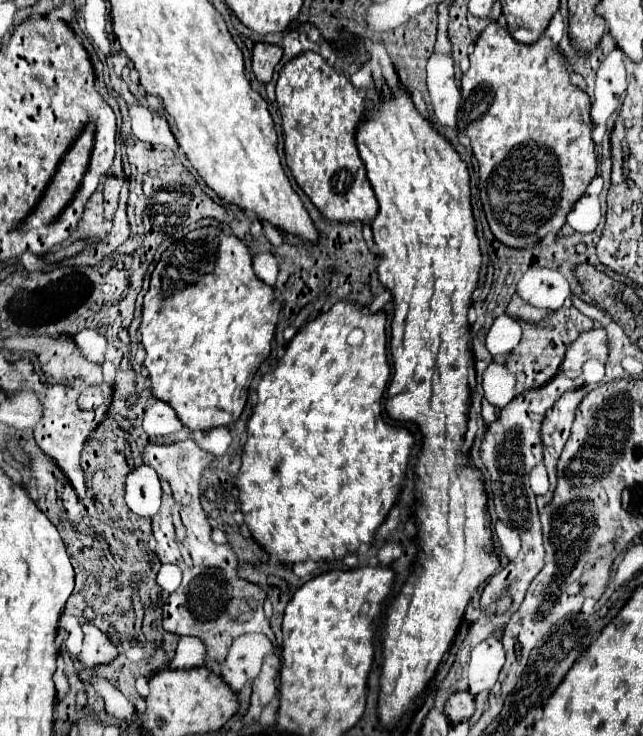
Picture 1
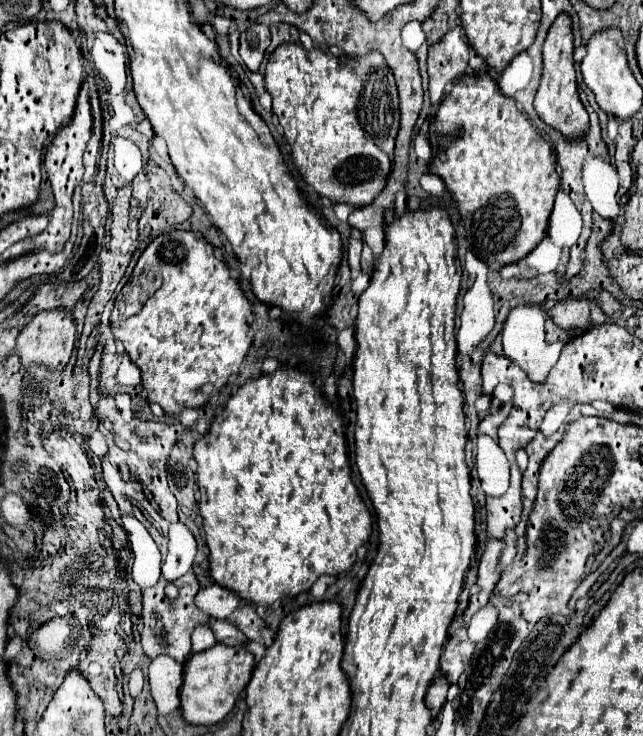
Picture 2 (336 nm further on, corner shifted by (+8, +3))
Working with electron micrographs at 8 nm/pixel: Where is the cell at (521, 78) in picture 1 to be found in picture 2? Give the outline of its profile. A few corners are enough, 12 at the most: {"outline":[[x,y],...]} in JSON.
{"outline":[[488,72],[430,122],[486,264],[540,244],[560,190],[552,146]]}

